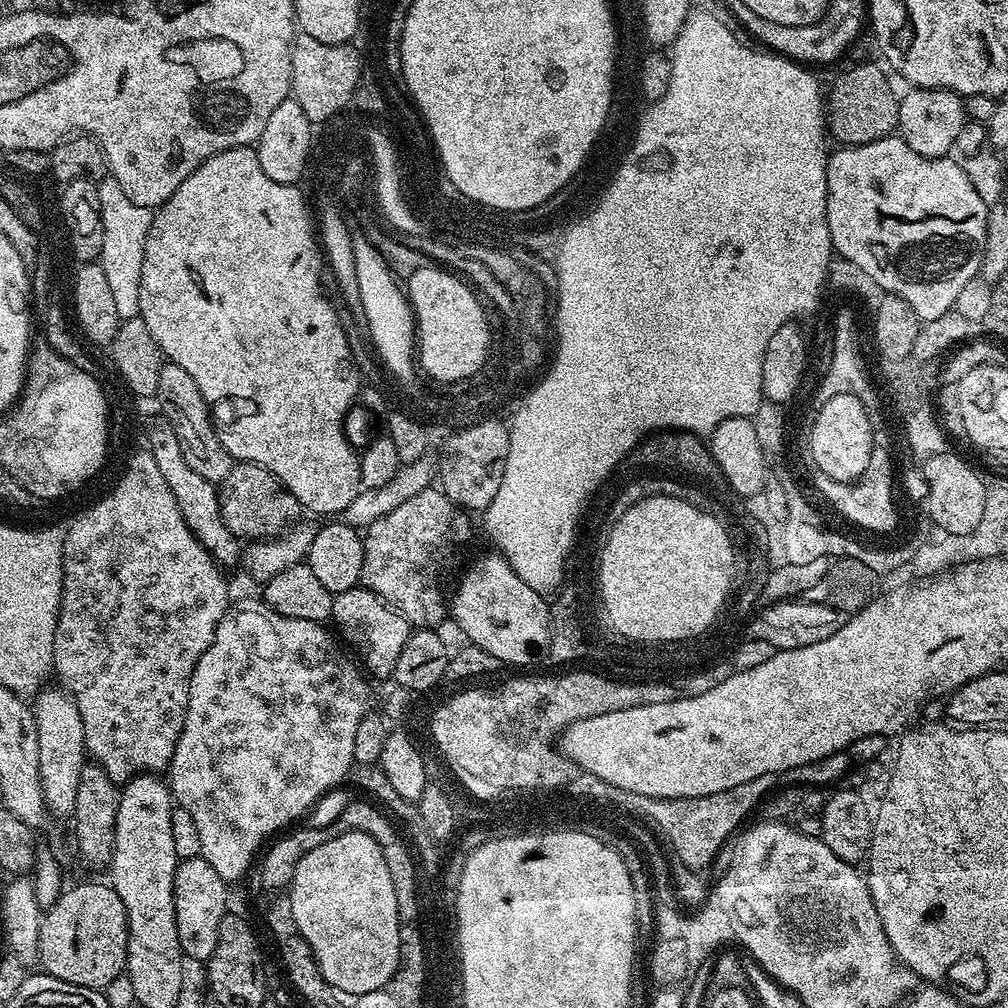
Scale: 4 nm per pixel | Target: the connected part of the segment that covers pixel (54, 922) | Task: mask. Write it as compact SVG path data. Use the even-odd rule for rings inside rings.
M111 883L76 884L65 887L43 913L38 934L39 967L47 975L102 990L125 971L128 963L128 919L122 898Z

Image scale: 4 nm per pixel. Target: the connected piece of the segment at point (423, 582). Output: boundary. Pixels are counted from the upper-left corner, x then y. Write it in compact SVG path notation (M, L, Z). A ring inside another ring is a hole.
M433 486L422 490L422 494L414 494L414 498L410 498L410 502L402 502L402 506L398 506L395 510L390 510L390 514L386 514L386 518L378 518L378 522L374 522L369 528L363 533L364 537L364 557L362 558L362 574L360 575L360 584L369 590L373 591L374 594L380 596L380 599L385 602L393 611L402 615L409 621L412 626L416 628L431 628L435 629L436 624L440 624L450 612L450 604L446 599L446 592L444 596L444 575L455 566L460 560L460 555L464 552L464 547L472 540L472 524L468 521L469 513L465 509L461 508L460 505L454 503L443 490L439 487Z

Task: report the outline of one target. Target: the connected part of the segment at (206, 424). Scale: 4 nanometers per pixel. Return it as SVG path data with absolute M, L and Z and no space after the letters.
M171 362L161 363L156 391L159 399L162 398L168 403L167 411L174 417L176 430L182 442L182 450L186 454L186 462L190 462L192 469L197 474L202 474L206 482L220 485L226 478L226 474L230 474L234 461L218 438L216 426L212 422L210 406L202 398L202 390L198 390L194 378L190 378L190 374L182 370L182 366Z

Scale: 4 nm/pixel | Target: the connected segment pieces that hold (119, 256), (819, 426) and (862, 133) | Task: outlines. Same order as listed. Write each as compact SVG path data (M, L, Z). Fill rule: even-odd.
M104 178L99 181L98 202L100 203L100 213L102 214L102 250L100 251L100 259L98 262L102 266L102 270L106 270L106 283L110 285L110 294L114 298L114 307L118 309L120 319L129 320L130 318L134 318L140 314L140 299L142 298L142 258L146 254L146 238L148 237L148 231L152 225L154 212L151 208L143 208L134 202L130 202L130 198L126 198L126 194L122 194L122 186L120 183L111 178Z
M838 394L832 404L822 406L816 411L813 423L816 436L810 438L810 450L816 452L816 463L832 479L854 481L866 470L870 454L874 447L872 441L872 420L868 417L869 409L850 394Z
M859 68L852 74L846 74L842 80L833 79L830 88L836 91L836 96L828 96L826 100L826 126L829 135L840 132L840 124L844 124L844 128L856 128L856 136L852 136L852 132L848 132L848 136L840 142L841 145L852 147L858 144L869 144L875 140L881 140L884 136L893 135L898 128L898 110L900 109L900 101L897 93L892 93L892 84L887 71L883 73L876 72L875 68Z

